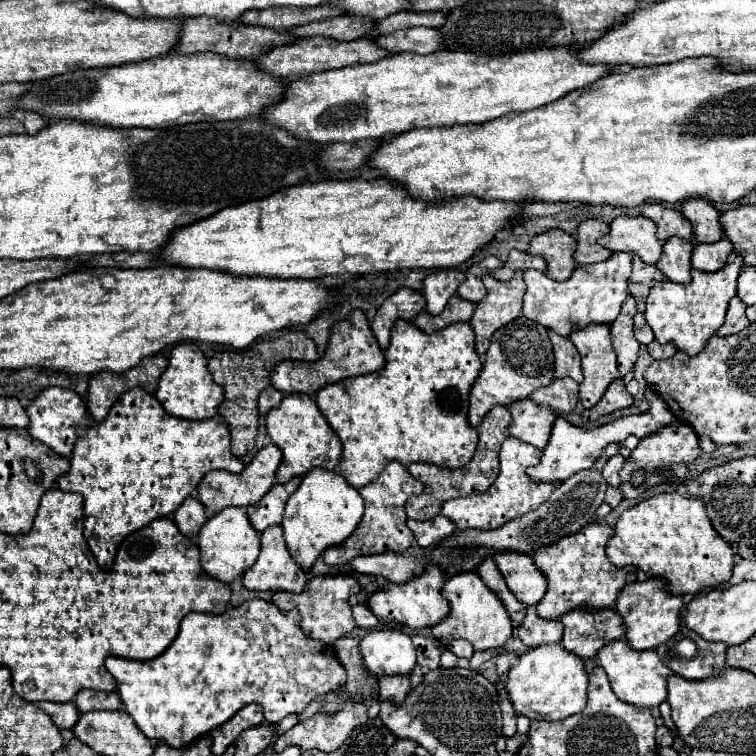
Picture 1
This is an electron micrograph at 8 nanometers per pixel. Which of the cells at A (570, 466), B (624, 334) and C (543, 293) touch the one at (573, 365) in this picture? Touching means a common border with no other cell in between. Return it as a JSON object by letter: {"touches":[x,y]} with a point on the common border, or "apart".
{"A":"apart","B":"apart","C":{"touches":[558,334]}}

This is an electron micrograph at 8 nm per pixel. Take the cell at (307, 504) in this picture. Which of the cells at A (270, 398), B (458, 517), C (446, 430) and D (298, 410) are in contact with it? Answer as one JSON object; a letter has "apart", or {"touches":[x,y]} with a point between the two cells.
{"A":"apart","B":"apart","C":{"touches":[347,480]},"D":{"touches":[321,468]}}

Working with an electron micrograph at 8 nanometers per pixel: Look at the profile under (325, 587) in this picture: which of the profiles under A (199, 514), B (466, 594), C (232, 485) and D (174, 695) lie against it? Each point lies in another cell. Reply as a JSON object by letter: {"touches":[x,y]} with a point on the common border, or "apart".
{"A":"apart","B":"apart","C":"apart","D":{"touches":[300,623]}}

